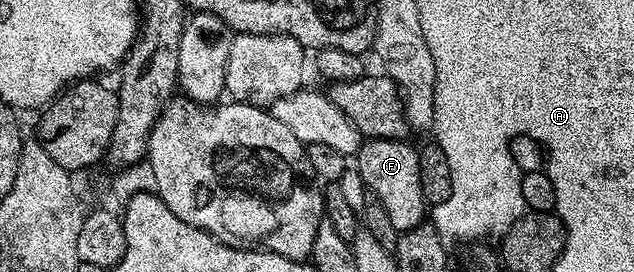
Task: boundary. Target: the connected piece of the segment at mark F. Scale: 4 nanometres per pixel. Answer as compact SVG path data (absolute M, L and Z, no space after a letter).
M368 139L355 154L354 168L360 173L371 196L379 201L390 218L390 223L397 234L410 231L414 227L425 224L426 202L422 195L422 175L418 175L418 159L420 154L417 146L407 145L407 140L386 141Z

